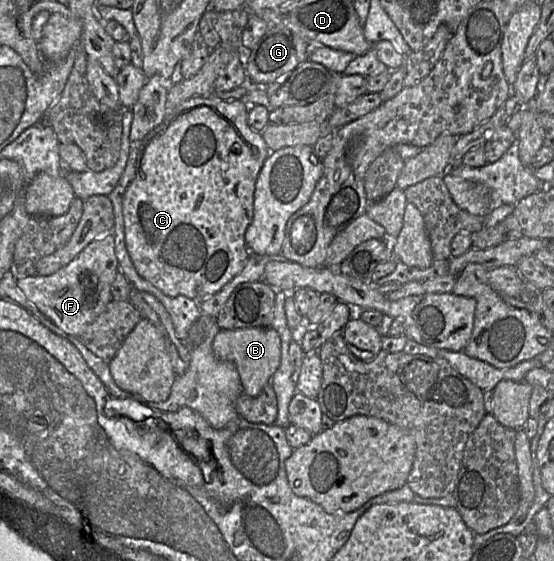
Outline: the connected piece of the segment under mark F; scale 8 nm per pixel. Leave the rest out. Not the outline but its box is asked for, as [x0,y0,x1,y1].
[17,233,119,337]

